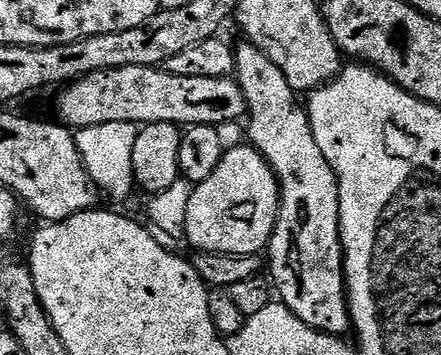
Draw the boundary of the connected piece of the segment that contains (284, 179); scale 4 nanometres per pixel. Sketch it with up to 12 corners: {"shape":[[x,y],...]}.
{"shape":[[235,47],[246,138],[272,165],[279,301],[352,330],[340,185],[282,68]]}

